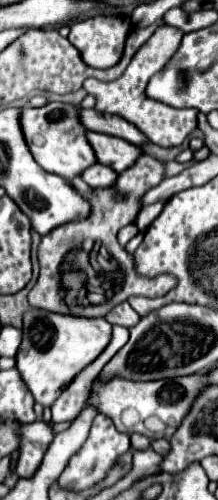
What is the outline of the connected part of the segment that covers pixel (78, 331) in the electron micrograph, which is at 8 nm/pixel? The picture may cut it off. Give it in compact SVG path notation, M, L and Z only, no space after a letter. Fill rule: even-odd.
M30 309L24 315L24 337L16 355L16 367L28 389L32 391L36 403L42 407L52 407L52 401L60 397L64 385L86 369L110 343L112 325L104 319L84 319L48 313L40 309Z

